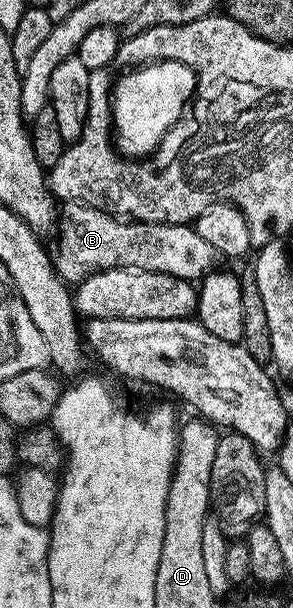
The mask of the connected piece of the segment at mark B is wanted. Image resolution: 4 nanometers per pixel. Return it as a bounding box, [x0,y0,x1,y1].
[53,202,217,282]

